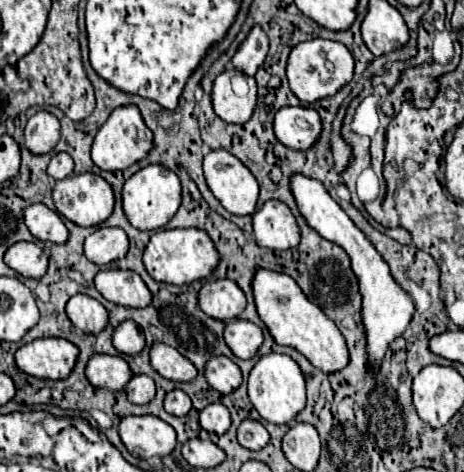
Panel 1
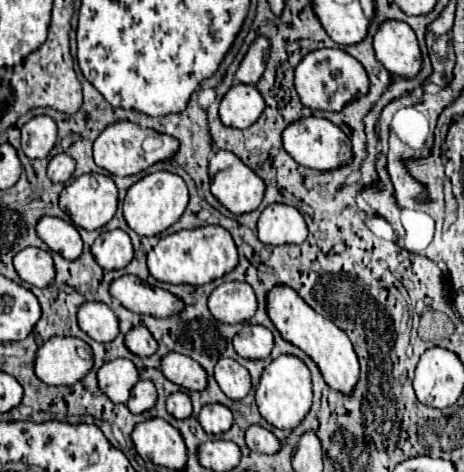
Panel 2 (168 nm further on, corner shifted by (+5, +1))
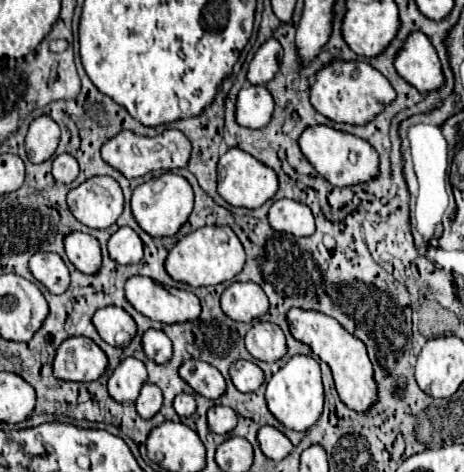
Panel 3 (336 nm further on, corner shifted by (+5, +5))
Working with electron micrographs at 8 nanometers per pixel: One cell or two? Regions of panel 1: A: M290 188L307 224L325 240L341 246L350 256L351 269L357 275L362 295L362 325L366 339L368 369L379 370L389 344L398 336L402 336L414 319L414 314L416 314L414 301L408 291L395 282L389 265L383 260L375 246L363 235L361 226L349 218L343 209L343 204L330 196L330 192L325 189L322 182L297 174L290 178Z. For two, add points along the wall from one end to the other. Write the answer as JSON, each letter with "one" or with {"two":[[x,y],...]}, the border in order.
{"A":"one"}

